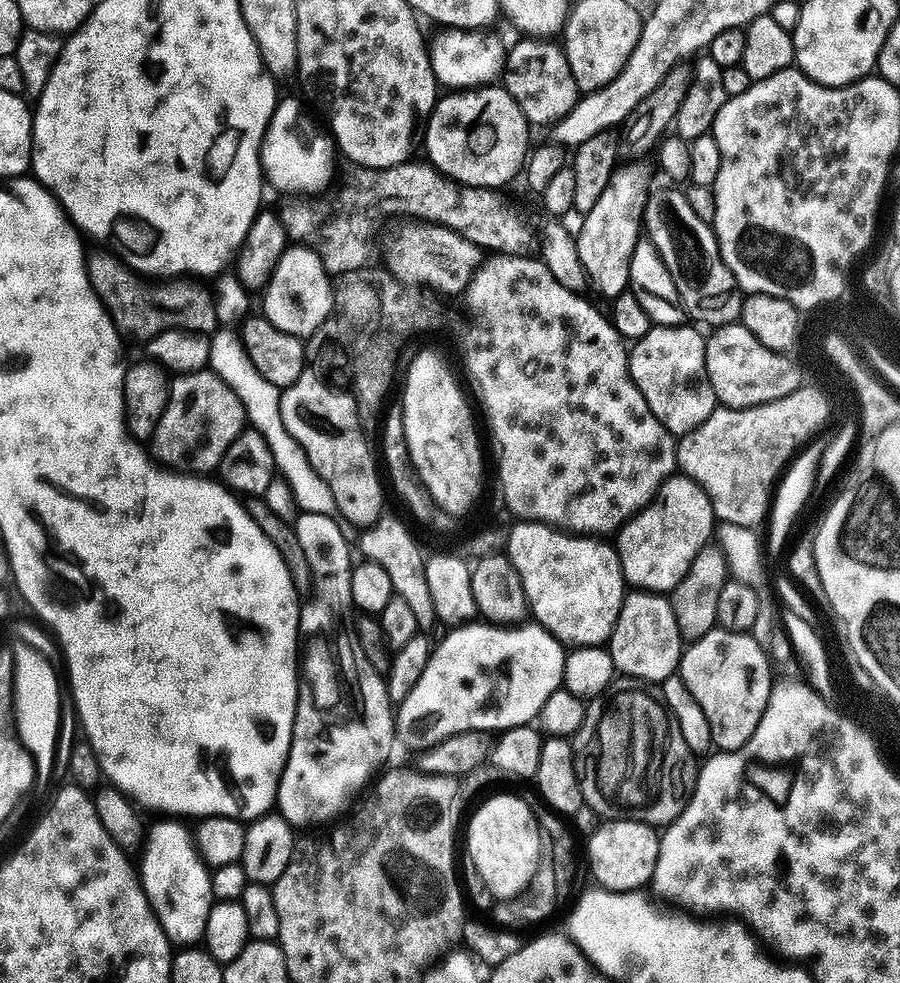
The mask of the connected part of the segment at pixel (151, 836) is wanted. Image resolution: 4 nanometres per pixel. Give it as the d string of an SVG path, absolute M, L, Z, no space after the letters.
M164 818L161 824L147 829L142 855L138 860L138 875L146 898L167 934L176 946L192 946L203 941L206 930L206 914L210 914L212 898L212 874L196 851L194 836L183 828L183 823Z

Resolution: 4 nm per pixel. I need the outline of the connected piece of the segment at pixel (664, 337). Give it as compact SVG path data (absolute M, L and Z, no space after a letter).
M688 322L678 326L657 324L642 339L635 341L628 353L632 381L638 390L642 390L646 406L650 406L654 418L658 418L658 422L662 422L662 426L666 426L666 430L677 438L702 426L702 422L706 422L706 418L710 418L712 411L718 407L706 374L705 339L705 333Z

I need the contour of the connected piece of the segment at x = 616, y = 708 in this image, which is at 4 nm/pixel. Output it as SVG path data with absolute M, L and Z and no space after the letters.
M631 678L613 679L604 692L598 693L598 695L587 701L584 717L582 718L582 726L578 726L575 736L571 737L576 777L584 795L584 803L587 807L593 808L604 820L633 820L634 822L642 822L653 826L672 824L683 812L685 815L692 798L692 789L696 787L697 757L690 750L690 746L686 746L686 738L682 738L682 730L678 730L678 722L672 717L671 712L664 707L661 697L659 695L651 696L647 690L649 691L643 683Z

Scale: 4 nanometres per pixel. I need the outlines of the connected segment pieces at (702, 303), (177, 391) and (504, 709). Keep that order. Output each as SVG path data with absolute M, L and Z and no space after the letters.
M668 187L670 188L661 194L660 200L656 194L649 195L642 228L655 248L663 249L664 240L668 240L672 247L665 247L660 257L666 270L670 270L670 278L674 278L674 290L678 290L684 315L700 326L708 324L712 328L721 328L724 324L735 324L740 318L742 293L736 287L734 274L730 274L722 258L716 233L711 224L702 222L702 218L690 210L690 202L686 202L683 191L675 192L675 187Z
M211 370L182 372L171 381L166 410L162 410L162 422L158 422L158 430L154 430L152 435L150 452L161 465L177 472L212 474L219 469L226 450L230 450L230 442L234 442L245 427L244 407L242 402L238 402L238 394L234 394L234 390L230 390L230 386L226 386L218 374Z
M473 622L453 627L432 649L430 662L422 670L422 678L395 709L396 739L413 748L416 754L435 747L446 738L463 732L499 734L506 728L532 724L546 703L546 698L563 685L565 645L555 640L541 624L525 622L519 626L497 626Z

